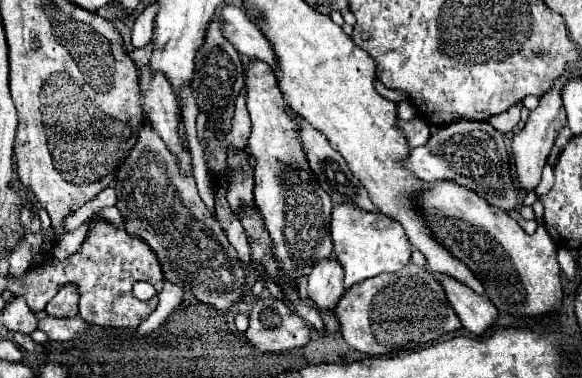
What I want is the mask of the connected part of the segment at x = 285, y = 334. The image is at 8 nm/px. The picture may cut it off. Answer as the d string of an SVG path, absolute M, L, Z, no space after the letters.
M258 299L250 311L250 327L246 331L248 341L264 353L282 353L296 347L304 347L310 341L308 323L294 315L280 299Z

